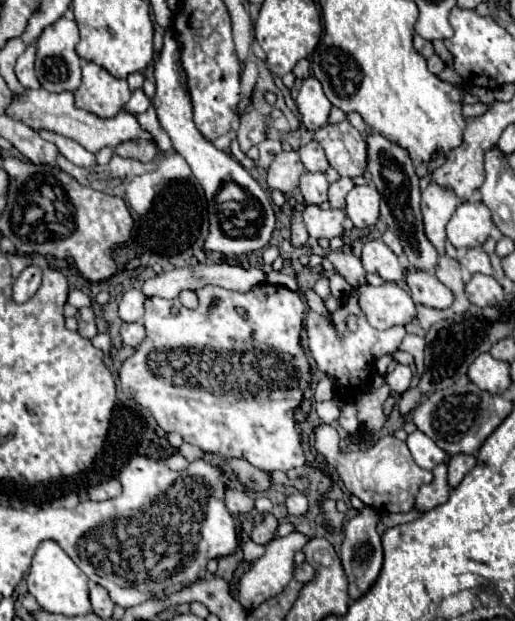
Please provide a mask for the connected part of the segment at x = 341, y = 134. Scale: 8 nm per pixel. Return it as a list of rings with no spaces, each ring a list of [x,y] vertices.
[[[349,121],[325,125],[315,131],[313,139],[323,143],[329,165],[341,177],[359,177],[365,173],[365,139]]]

